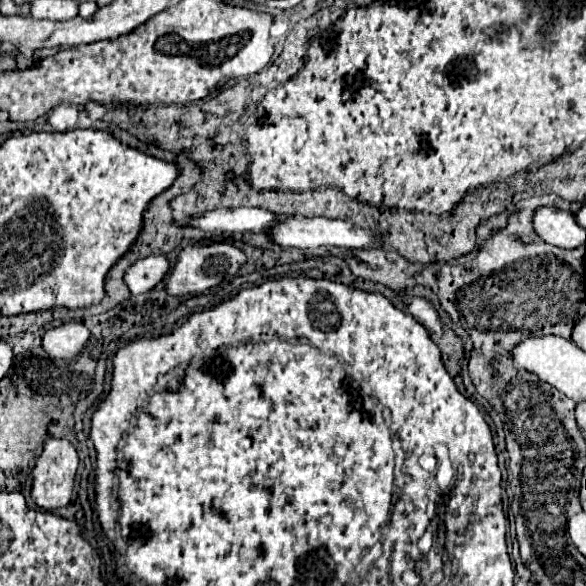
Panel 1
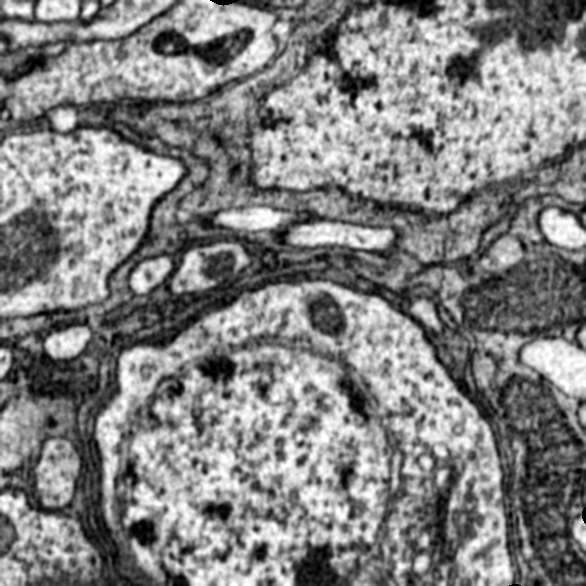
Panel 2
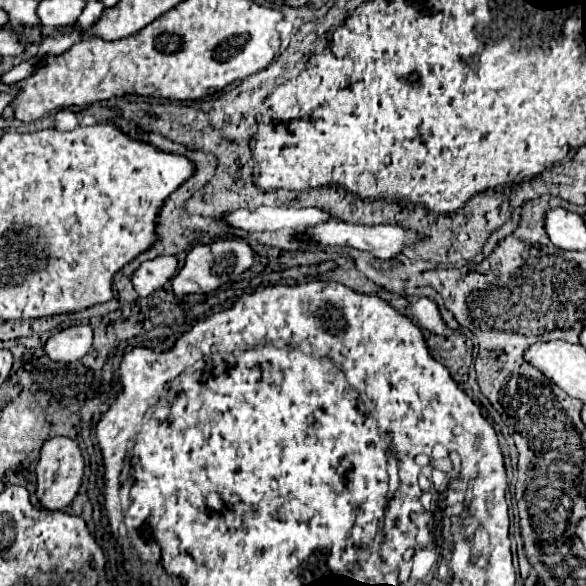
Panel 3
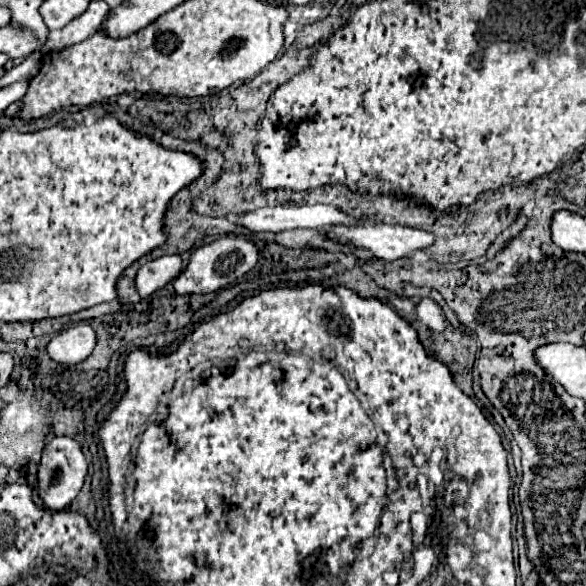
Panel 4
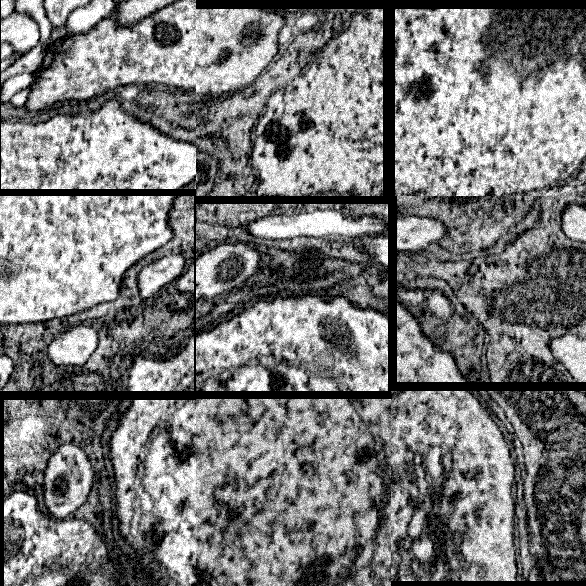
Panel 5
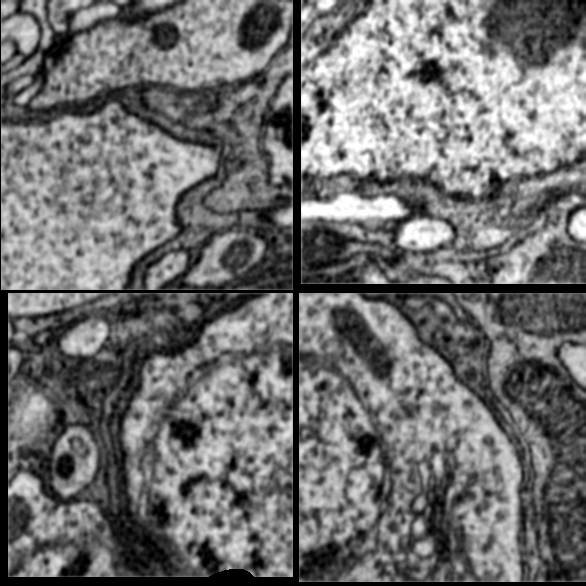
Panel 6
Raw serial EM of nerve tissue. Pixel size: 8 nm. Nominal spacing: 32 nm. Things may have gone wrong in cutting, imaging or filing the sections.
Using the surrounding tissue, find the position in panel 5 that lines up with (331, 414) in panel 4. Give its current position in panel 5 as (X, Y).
(331, 422)

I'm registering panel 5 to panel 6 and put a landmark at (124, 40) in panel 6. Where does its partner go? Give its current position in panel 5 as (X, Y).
(125, 37)

